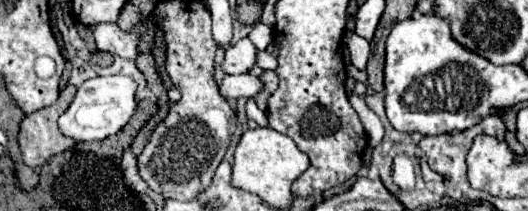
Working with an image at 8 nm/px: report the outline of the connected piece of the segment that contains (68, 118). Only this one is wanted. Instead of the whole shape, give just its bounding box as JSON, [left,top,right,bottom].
[58,75,138,141]

